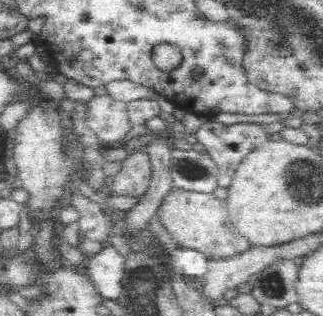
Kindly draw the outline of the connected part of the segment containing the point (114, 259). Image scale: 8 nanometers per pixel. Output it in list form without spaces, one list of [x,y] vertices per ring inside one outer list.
[[[107,244],[100,253],[86,259],[83,265],[85,272],[94,281],[96,290],[104,299],[115,299],[123,291],[123,278],[126,258],[110,244]]]

